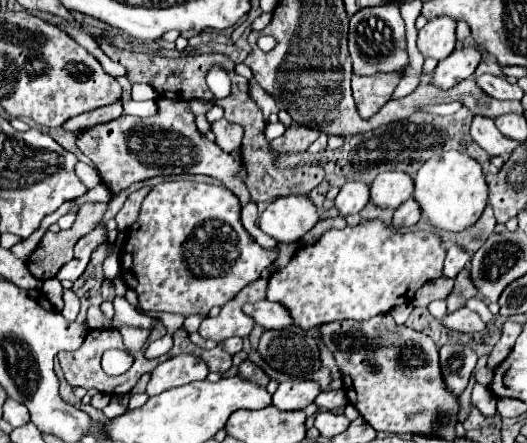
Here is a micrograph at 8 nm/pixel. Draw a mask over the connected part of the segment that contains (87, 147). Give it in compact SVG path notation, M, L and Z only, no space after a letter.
M158 98L158 112L150 118L138 116L120 116L116 120L84 128L76 136L76 146L84 156L88 156L98 170L102 184L110 190L112 196L120 194L134 182L142 182L154 176L172 176L172 174L204 174L220 180L228 190L232 190L240 206L252 202L246 184L238 178L240 160L222 152L214 142L198 132L194 124L194 114L184 100Z

